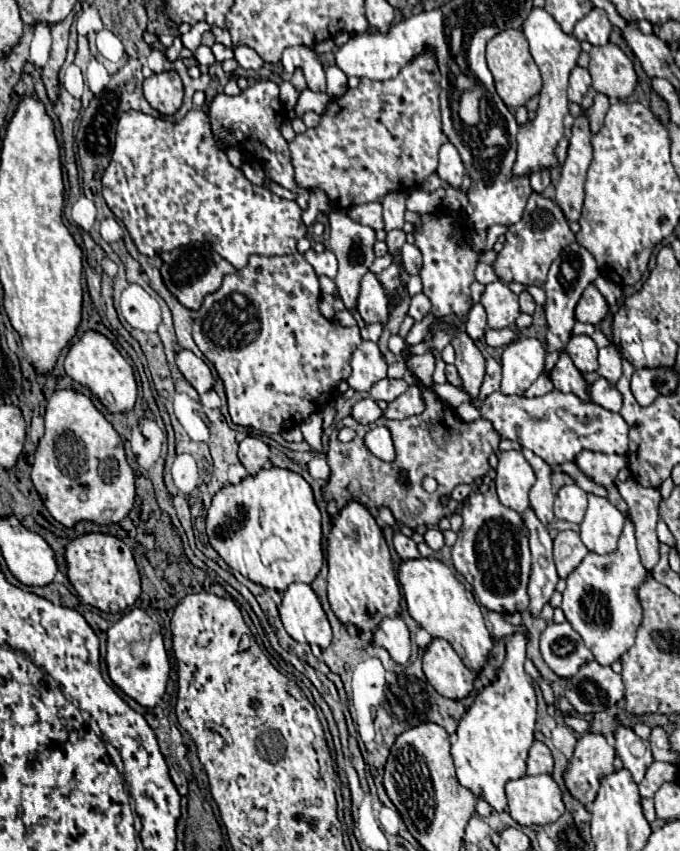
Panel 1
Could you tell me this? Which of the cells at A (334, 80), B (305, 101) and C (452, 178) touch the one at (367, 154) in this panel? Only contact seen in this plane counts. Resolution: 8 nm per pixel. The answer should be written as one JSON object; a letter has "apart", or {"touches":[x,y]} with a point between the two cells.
{"A":{"touches":[342,95]},"B":{"touches":[327,108]},"C":{"touches":[438,155]}}

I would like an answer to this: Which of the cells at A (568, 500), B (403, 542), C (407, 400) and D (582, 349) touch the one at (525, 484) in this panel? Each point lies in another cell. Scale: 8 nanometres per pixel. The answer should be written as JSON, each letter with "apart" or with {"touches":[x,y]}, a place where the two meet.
{"A":"apart","B":"apart","C":"apart","D":"apart"}

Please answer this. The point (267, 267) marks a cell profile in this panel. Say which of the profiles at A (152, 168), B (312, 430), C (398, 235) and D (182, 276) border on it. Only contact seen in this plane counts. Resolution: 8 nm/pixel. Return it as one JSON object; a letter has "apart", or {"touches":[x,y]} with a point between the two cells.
{"A":{"touches":[264,256]},"B":{"touches":[309,416]},"C":"apart","D":{"touches":[217,288]}}

